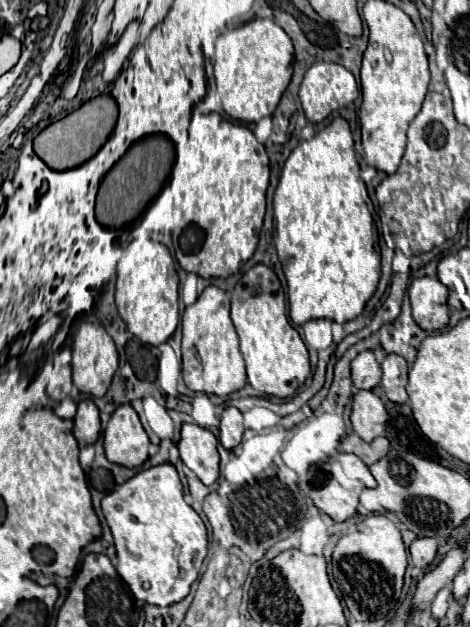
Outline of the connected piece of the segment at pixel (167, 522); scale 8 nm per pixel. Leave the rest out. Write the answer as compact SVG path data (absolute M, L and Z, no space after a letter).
M166 462L164 466L152 466L148 470L138 472L130 480L126 480L118 490L104 496L102 514L114 536L114 546L118 552L116 570L120 578L128 584L132 594L138 600L144 600L154 606L170 606L186 598L206 558L208 538L206 538L206 526L202 518L184 502L182 484L174 464Z

